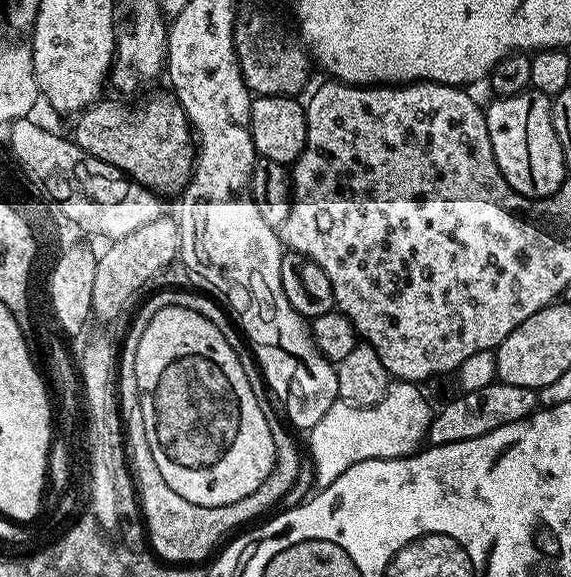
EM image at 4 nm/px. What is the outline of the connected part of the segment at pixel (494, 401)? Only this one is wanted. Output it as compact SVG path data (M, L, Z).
M491 380L487 386L478 386L475 390L452 399L439 414L437 411L436 417L430 424L429 445L443 446L456 444L460 440L476 440L476 436L496 432L496 428L504 428L504 424L516 424L520 420L529 418L539 406L539 391L524 388L520 384Z

